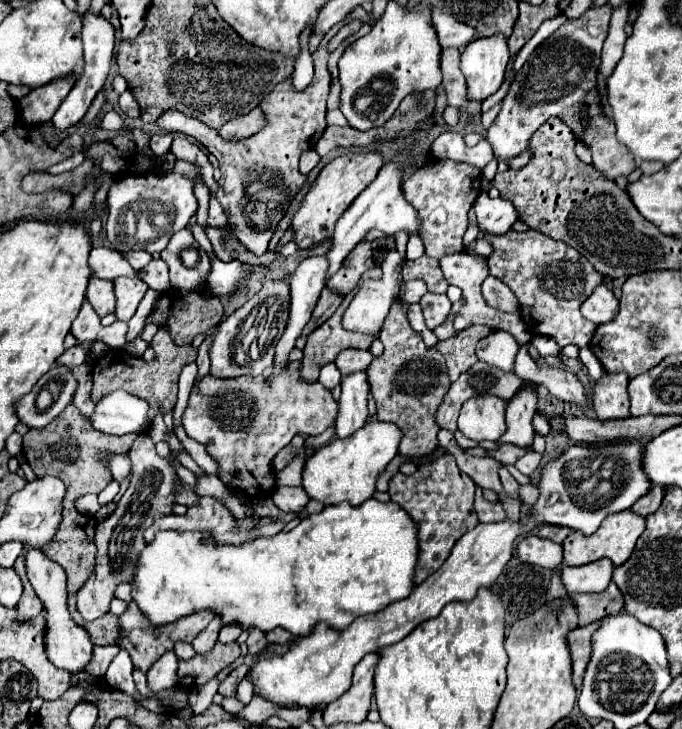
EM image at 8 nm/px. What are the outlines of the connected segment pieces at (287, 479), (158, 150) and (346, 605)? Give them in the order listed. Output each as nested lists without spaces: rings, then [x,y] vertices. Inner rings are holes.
[[[302,448],[299,454],[282,471],[276,473],[276,487],[301,486],[305,458],[306,450]]]
[[[159,134],[159,136],[153,136],[151,138],[151,150],[155,152],[155,156],[163,156],[163,154],[167,154],[169,152],[169,148],[171,148],[171,136],[169,134]]]
[[[369,498],[367,502],[363,502],[361,506],[351,506],[347,502],[343,504],[335,504],[335,506],[325,506],[319,514],[311,514],[307,518],[303,518],[295,528],[291,528],[289,532],[279,532],[273,538],[257,538],[253,542],[241,544],[241,546],[217,546],[215,542],[209,540],[207,534],[199,534],[199,532],[159,532],[155,536],[155,540],[151,544],[147,544],[147,548],[143,550],[143,556],[137,562],[137,572],[133,578],[133,598],[139,604],[139,608],[147,614],[147,618],[159,626],[159,624],[169,624],[179,620],[181,616],[187,616],[195,610],[203,610],[203,608],[211,608],[213,612],[223,616],[223,624],[229,622],[239,622],[243,624],[243,628],[249,626],[257,626],[263,632],[269,632],[277,626],[289,630],[293,636],[303,636],[309,634],[311,628],[317,622],[327,622],[333,630],[343,630],[347,628],[357,616],[365,616],[365,614],[373,614],[379,612],[381,608],[385,608],[387,604],[407,598],[413,590],[413,574],[415,574],[415,564],[419,558],[419,544],[417,544],[417,532],[419,526],[417,522],[393,500],[387,502],[379,502],[375,498]]]

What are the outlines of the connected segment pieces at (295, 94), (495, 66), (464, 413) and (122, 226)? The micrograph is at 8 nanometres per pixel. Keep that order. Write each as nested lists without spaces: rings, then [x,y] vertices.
[[[357,6],[347,16],[347,20],[334,25],[325,34],[319,48],[311,54],[313,62],[315,62],[315,76],[305,90],[295,90],[293,82],[291,82],[293,76],[289,76],[287,80],[279,82],[271,94],[267,94],[263,98],[261,108],[267,116],[267,126],[249,138],[225,140],[223,136],[219,136],[219,132],[215,128],[211,128],[205,122],[199,122],[195,118],[189,118],[179,110],[167,110],[167,112],[163,112],[163,116],[159,116],[155,120],[155,124],[167,132],[183,132],[187,136],[193,136],[219,160],[221,180],[217,182],[219,188],[217,188],[215,196],[217,196],[223,212],[227,214],[231,230],[257,256],[267,252],[269,242],[271,242],[279,222],[283,220],[285,212],[289,210],[291,200],[299,194],[299,190],[307,182],[307,176],[299,172],[299,156],[305,150],[315,148],[317,140],[321,138],[321,134],[327,128],[325,102],[327,102],[329,84],[331,84],[331,76],[327,70],[327,58],[329,58],[327,40],[343,25],[349,23],[351,18],[367,20],[367,16],[369,14],[363,10],[363,6]]]
[[[503,34],[473,40],[461,54],[461,72],[467,80],[469,98],[483,102],[495,94],[505,80],[509,60],[511,54]]]
[[[487,393],[473,396],[459,412],[459,432],[471,440],[499,440],[505,434],[507,400]]]
[[[177,172],[123,176],[111,186],[107,204],[109,216],[105,224],[105,234],[113,248],[119,252],[147,250],[149,254],[159,254],[169,244],[171,236],[183,230],[189,218],[197,212],[193,182]]]

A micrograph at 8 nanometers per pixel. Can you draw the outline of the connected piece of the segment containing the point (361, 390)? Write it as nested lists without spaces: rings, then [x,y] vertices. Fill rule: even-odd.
[[[355,372],[343,376],[341,380],[341,398],[339,398],[339,416],[337,416],[337,436],[347,438],[357,432],[367,420],[367,396],[369,382],[365,372]]]

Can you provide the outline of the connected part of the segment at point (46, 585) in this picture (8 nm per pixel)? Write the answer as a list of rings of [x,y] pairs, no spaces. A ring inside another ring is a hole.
[[[29,548],[25,552],[25,566],[27,576],[37,592],[37,596],[43,600],[47,608],[47,658],[63,670],[69,670],[71,674],[81,672],[87,668],[87,664],[93,658],[93,640],[85,628],[73,622],[73,618],[67,612],[67,588],[65,588],[65,572],[59,568],[59,564],[53,564],[53,560],[47,560],[45,552],[39,548]]]

